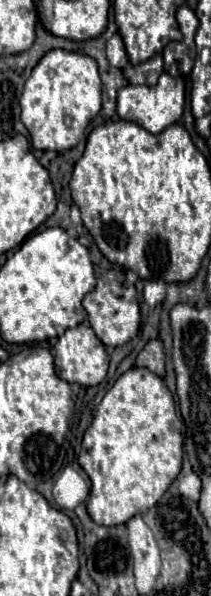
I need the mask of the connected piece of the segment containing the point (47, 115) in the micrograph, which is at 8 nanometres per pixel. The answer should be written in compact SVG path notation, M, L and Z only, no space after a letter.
M64 49L48 51L34 67L19 99L21 121L30 131L34 149L64 153L76 147L86 133L86 127L100 111L102 81L98 65L92 57Z

